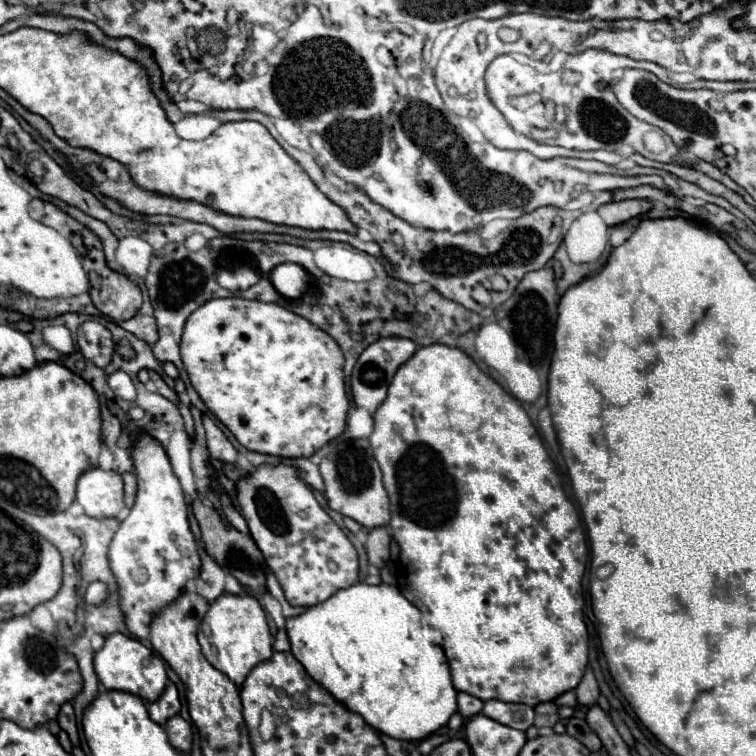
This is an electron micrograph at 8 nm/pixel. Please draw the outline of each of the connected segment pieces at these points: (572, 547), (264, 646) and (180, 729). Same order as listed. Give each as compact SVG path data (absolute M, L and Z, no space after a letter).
M446 344L422 346L410 360L406 360L390 388L388 398L374 414L374 432L368 438L384 474L384 486L390 496L390 530L394 540L400 544L400 592L428 618L434 634L434 642L444 648L452 670L452 682L458 692L472 694L480 700L504 700L504 702L522 702L536 706L542 702L552 702L560 694L574 690L584 676L588 664L589 637L584 624L584 598L582 598L582 576L588 560L588 546L580 516L574 504L566 498L560 476L554 472L540 434L524 412L524 408L488 374L484 374L476 362L462 352L460 348Z
M220 594L214 602L210 602L210 608L200 624L198 642L202 646L202 652L206 660L224 672L236 686L244 682L244 676L260 662L268 660L272 656L272 634L268 630L266 612L262 610L260 602L250 594Z
M172 716L172 720L168 720L164 724L164 730L168 734L168 740L170 744L176 748L176 750L182 750L182 752L190 752L190 746L192 746L192 728L190 724L180 716Z

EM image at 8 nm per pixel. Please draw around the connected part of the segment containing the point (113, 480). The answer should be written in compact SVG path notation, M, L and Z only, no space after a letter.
M100 466L86 470L78 480L76 500L92 518L114 518L124 508L122 476Z

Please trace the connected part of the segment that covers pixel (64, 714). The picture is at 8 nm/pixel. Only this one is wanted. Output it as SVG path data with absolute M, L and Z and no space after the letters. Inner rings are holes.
M64 702L60 712L58 712L58 724L62 730L68 732L72 744L78 744L78 732L76 732L76 718L74 718L74 710L72 710L72 702Z

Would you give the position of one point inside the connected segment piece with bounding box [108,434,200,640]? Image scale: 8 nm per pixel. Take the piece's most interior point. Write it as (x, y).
(152, 555)

